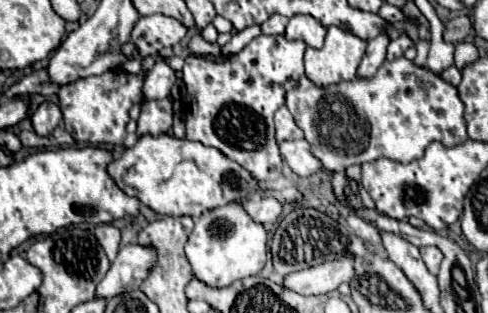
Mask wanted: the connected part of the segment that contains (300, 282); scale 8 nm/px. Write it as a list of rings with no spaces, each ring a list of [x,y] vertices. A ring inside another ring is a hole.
[[[347,253],[345,257],[339,257],[335,261],[327,261],[317,267],[289,273],[283,283],[285,287],[301,295],[321,295],[335,291],[343,281],[351,281],[353,275],[353,259],[351,253]]]

